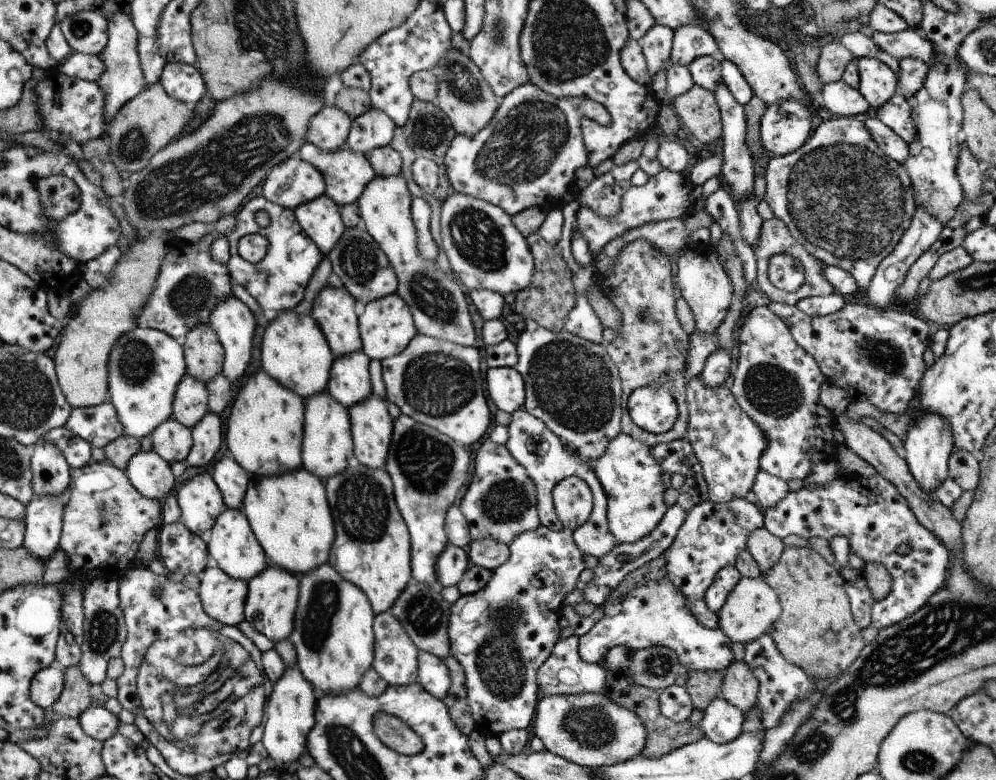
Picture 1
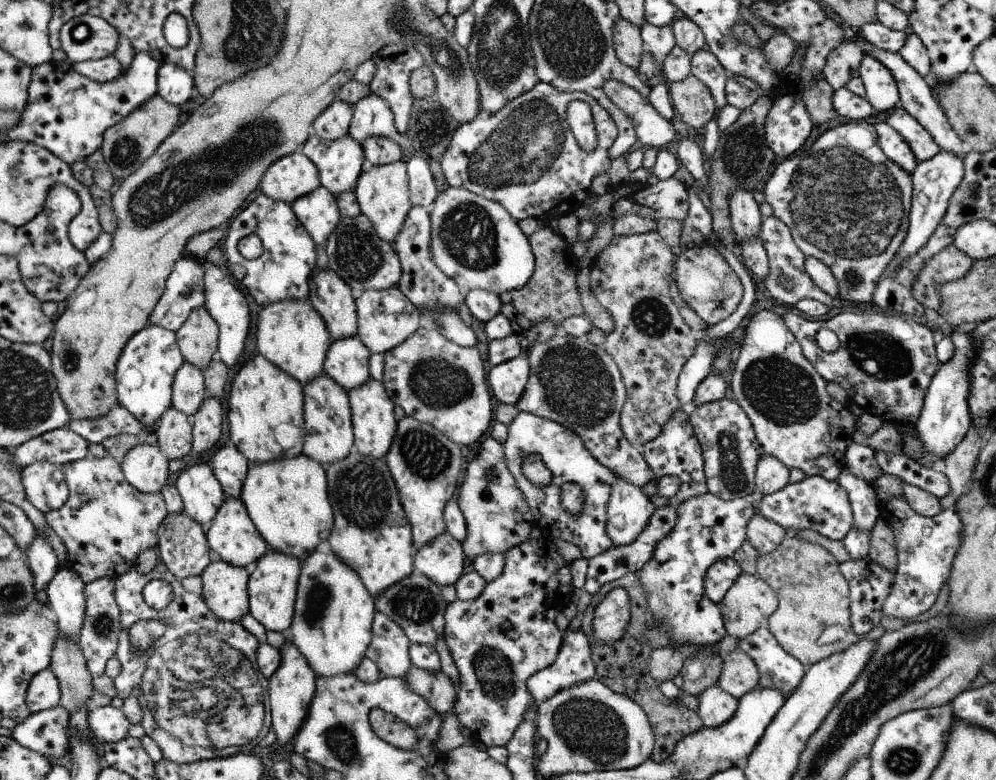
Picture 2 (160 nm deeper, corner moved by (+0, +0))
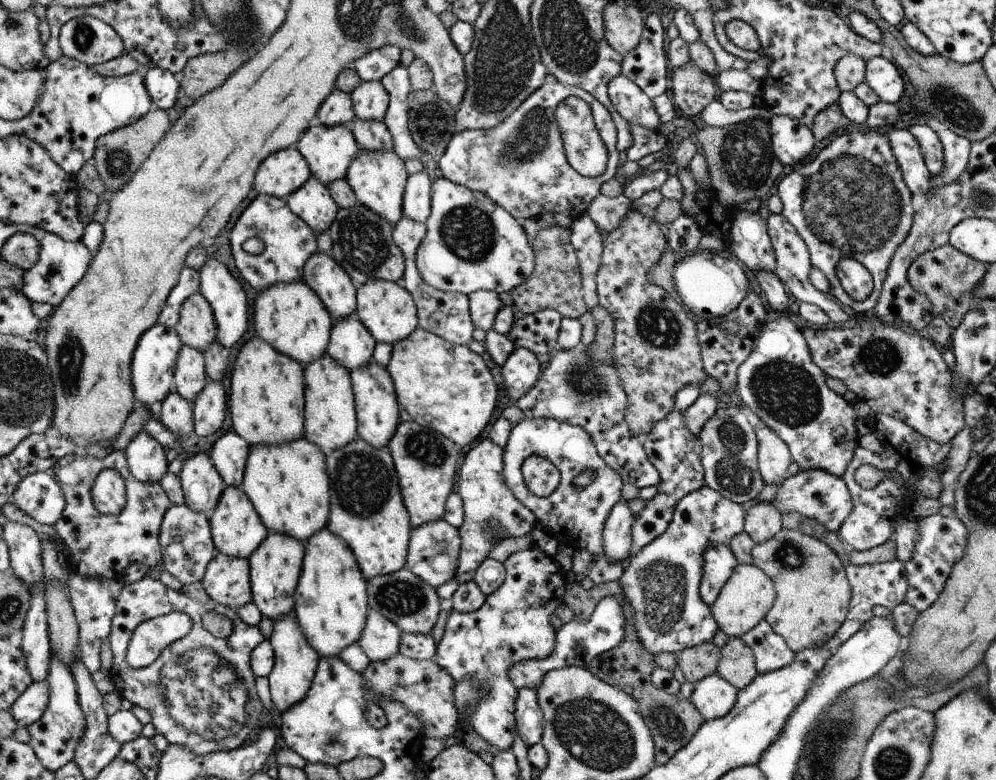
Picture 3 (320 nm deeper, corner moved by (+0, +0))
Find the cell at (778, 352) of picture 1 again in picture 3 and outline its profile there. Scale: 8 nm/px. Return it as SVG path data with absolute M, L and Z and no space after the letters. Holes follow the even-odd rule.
M788 315L775 318L773 322L766 322L760 327L753 351L738 367L736 393L745 406L781 436L801 469L825 470L842 478L858 446L858 432L854 426L857 410L843 396L838 396L828 388L824 371L813 361L804 331L796 327Z

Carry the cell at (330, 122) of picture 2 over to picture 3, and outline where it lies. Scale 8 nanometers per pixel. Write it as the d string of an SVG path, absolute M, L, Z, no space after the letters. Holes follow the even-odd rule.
M334 88L333 92L325 98L317 117L326 126L344 125L345 122L352 121L355 112L351 96L343 90Z

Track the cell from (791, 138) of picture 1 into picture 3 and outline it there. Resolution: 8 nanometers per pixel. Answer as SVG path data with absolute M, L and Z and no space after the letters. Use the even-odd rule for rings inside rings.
M774 115L769 124L773 151L783 166L802 162L812 154L814 138L810 128L806 128L801 120L788 115Z

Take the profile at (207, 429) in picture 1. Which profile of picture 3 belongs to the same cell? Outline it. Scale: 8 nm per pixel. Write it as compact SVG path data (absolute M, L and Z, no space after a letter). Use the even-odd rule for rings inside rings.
M208 380L193 405L195 432L198 436L214 434L226 418L226 394L220 381Z

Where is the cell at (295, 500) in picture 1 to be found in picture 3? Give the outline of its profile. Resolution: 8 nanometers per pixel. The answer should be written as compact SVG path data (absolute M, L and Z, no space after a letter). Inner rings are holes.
M307 438L282 445L252 446L240 487L271 532L306 541L329 524L330 480L326 474L326 456Z

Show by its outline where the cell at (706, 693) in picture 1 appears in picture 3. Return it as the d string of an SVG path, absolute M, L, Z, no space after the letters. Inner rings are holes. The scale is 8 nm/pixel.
M708 641L677 653L677 665L685 679L695 684L710 673L717 672L720 657L721 648L714 645L713 641Z

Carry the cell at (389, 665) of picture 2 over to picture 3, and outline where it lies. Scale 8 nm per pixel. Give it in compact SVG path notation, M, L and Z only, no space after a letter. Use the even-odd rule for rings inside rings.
M369 608L358 643L372 662L386 661L400 652L402 630L385 615Z

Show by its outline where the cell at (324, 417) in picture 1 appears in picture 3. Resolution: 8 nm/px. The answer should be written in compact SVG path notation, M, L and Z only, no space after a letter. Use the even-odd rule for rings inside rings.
M329 354L309 362L304 368L304 396L306 396L306 438L327 453L341 449L356 436L353 382L350 371Z

